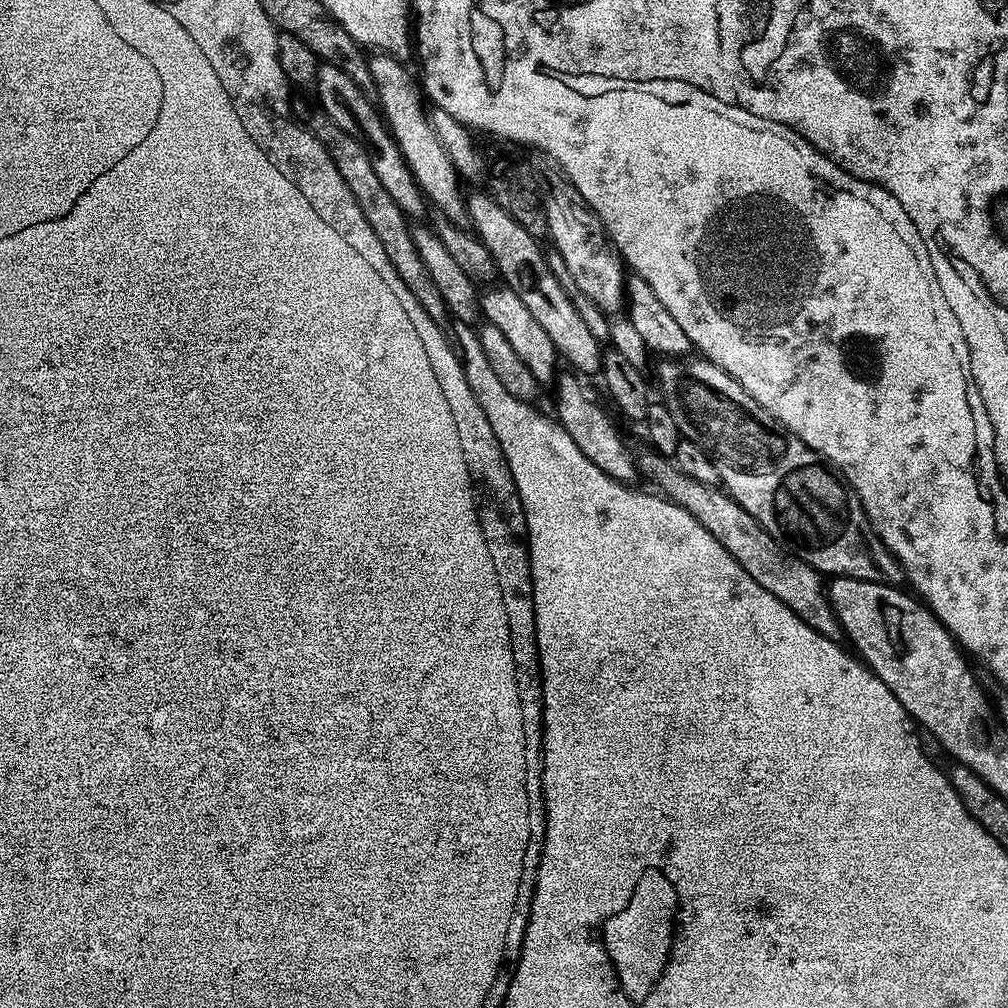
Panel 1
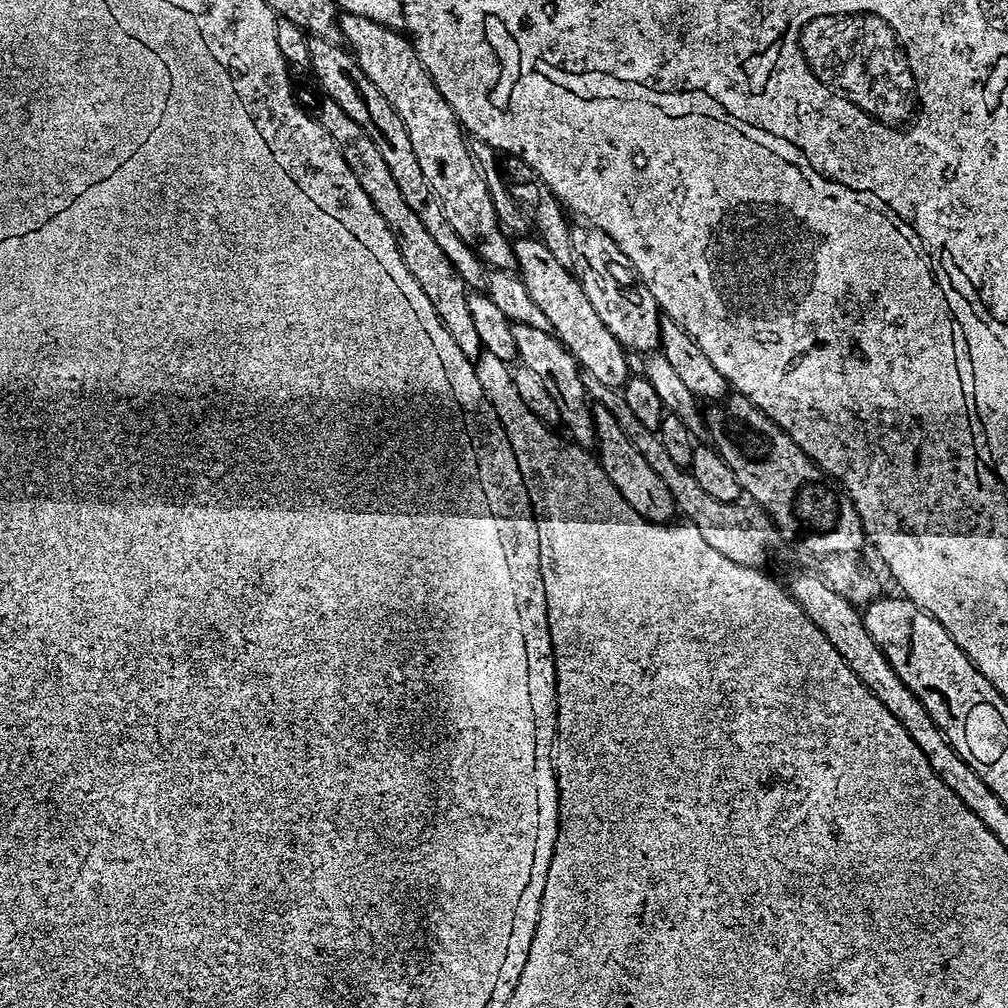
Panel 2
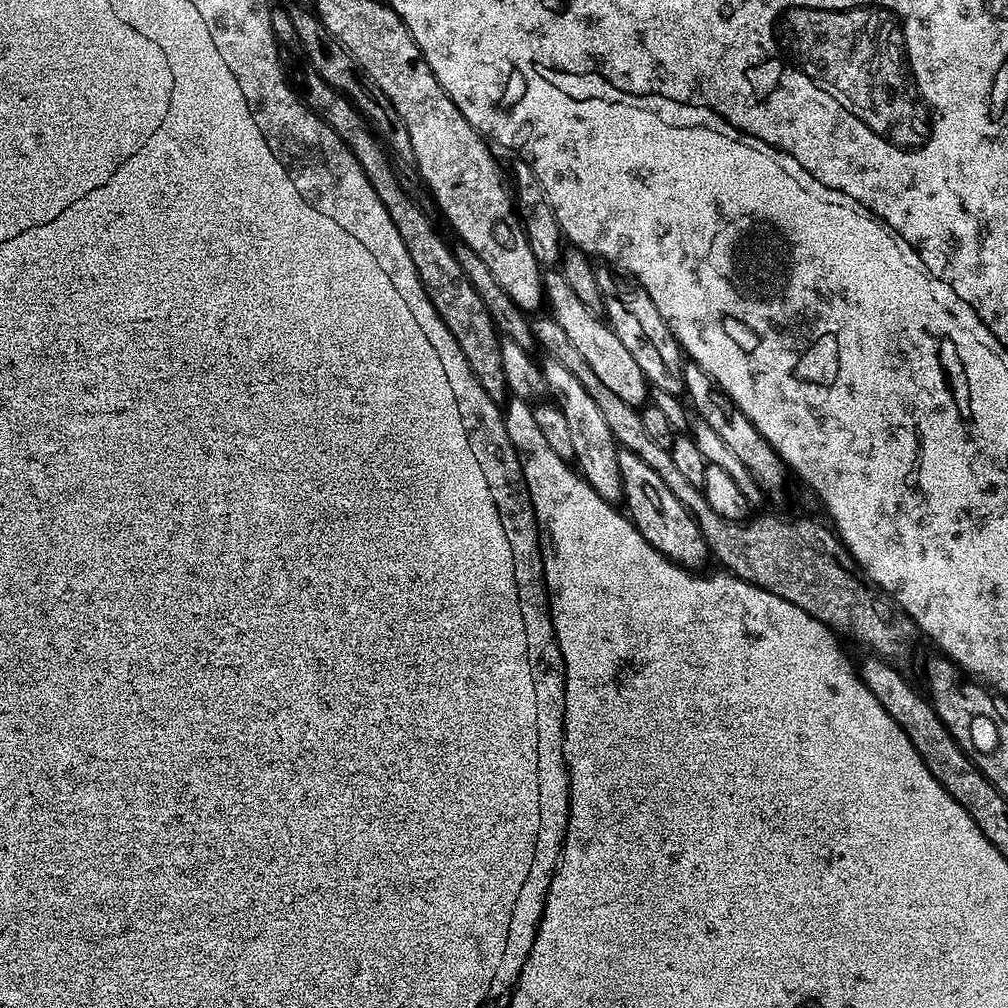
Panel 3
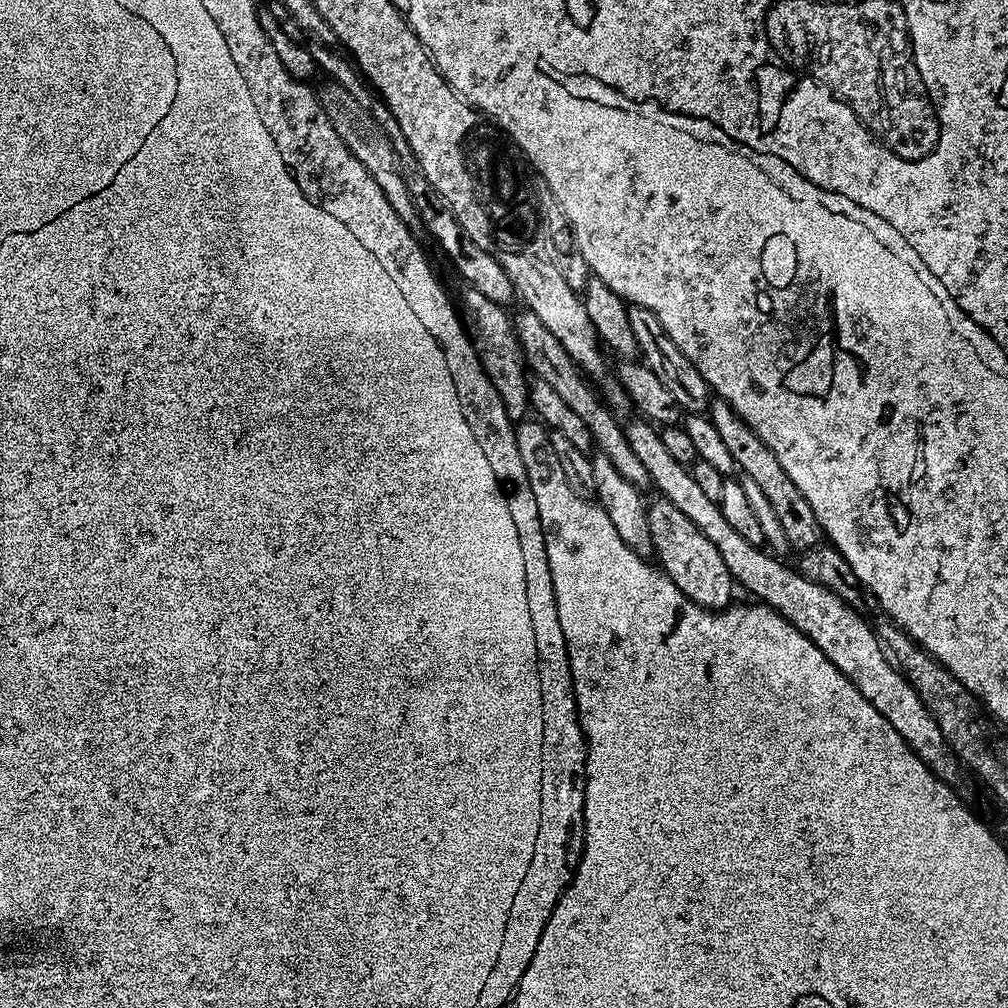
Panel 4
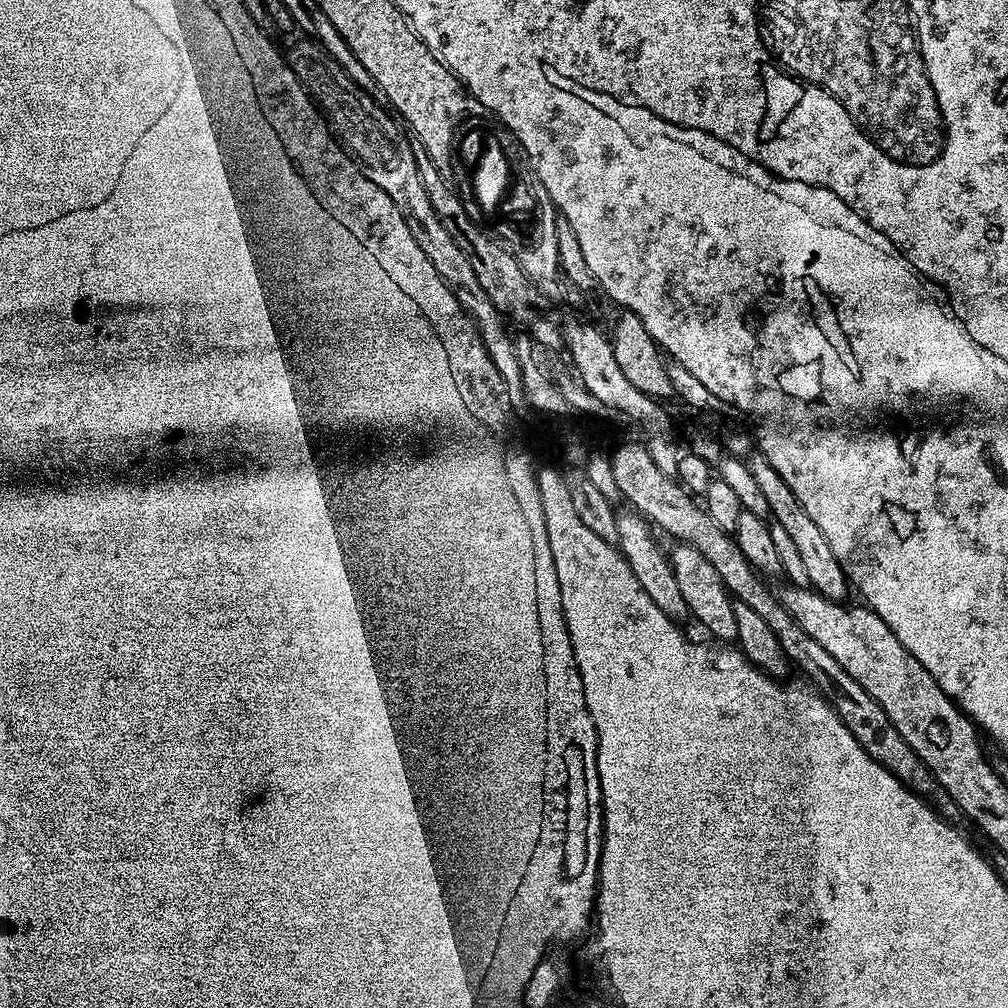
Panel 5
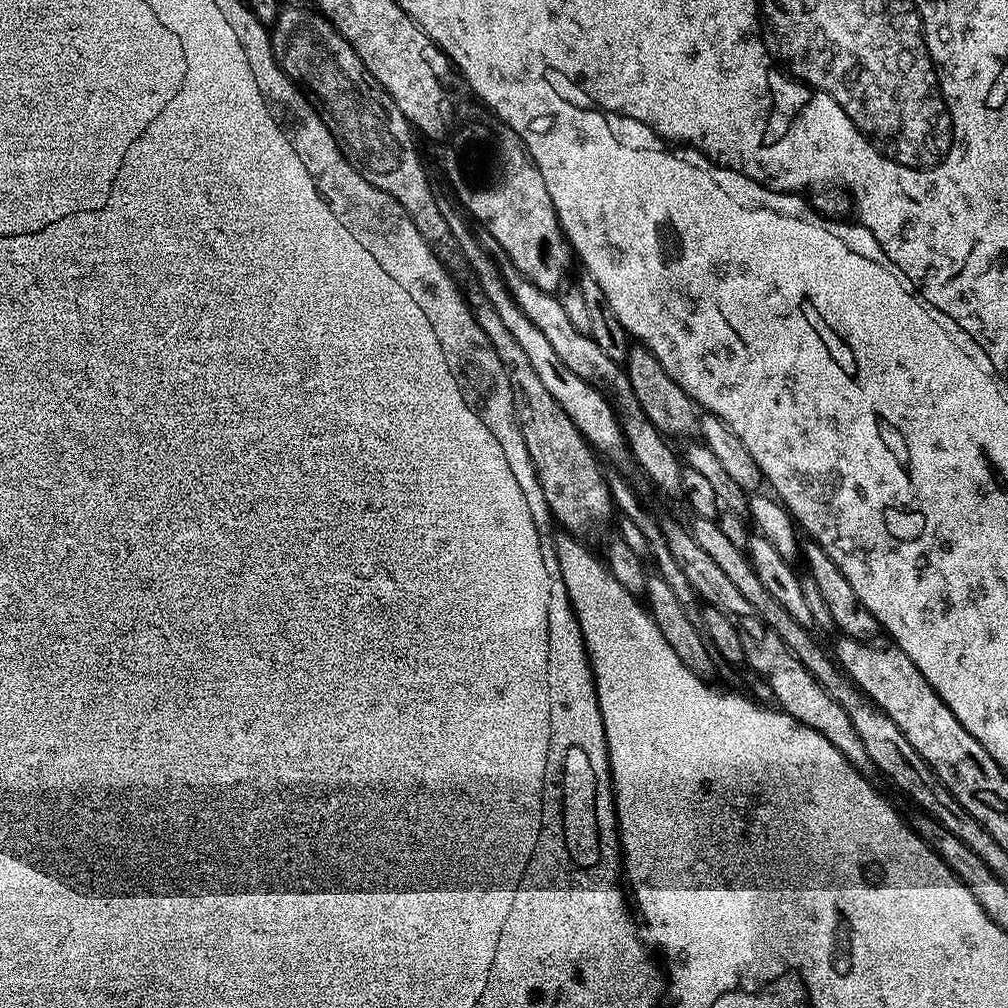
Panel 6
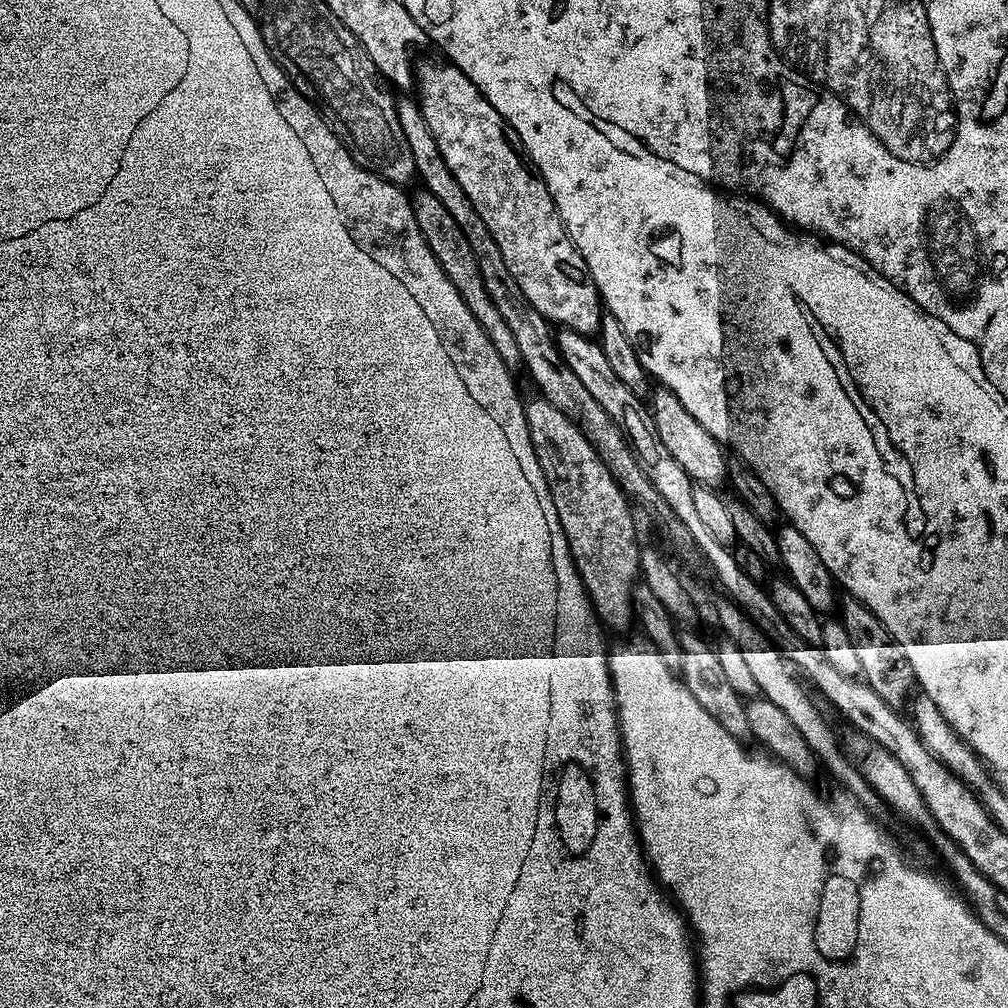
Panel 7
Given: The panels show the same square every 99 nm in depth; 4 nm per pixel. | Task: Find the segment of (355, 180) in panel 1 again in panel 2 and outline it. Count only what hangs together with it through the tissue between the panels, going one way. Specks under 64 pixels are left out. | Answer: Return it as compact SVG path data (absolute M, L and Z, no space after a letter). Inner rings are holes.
M321 97L318 106L316 119L324 130L326 130L335 140L335 144L342 150L346 164L354 173L354 178L365 191L370 202L374 203L374 208L378 214L382 215L387 224L387 228L394 236L395 246L402 256L406 268L413 274L422 292L429 298L430 304L434 307L438 318L446 326L447 333L458 345L458 350L465 354L468 360L476 361L483 351L481 340L478 338L478 330L471 321L468 308L468 289L450 262L446 259L446 254L442 253L434 238L427 233L425 226L418 219L418 214L411 210L410 206L403 201L402 194L399 193L398 184L391 177L390 170L387 169L386 162L383 161L382 154L377 146L371 141L370 136L362 130L358 122L347 117L346 112L333 99Z

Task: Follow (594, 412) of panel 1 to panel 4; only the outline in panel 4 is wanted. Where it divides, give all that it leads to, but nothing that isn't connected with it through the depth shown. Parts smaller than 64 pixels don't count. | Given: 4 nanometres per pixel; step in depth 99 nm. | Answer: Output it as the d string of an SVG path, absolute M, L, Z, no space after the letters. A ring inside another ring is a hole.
M656 498L647 505L650 536L653 539L653 550L659 567L672 579L674 586L686 594L698 606L719 610L733 603L732 588L734 581L730 570L726 570L726 562L722 562L722 554L714 547L714 542L678 510L670 501Z

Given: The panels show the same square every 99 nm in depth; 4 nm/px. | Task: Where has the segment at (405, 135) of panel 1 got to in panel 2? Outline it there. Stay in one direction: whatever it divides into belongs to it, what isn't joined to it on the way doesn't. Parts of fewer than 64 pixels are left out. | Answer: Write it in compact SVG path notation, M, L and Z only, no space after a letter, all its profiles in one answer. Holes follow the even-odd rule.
M349 12L339 17L338 23L343 43L355 56L358 66L362 66L362 74L366 74L366 78L382 90L382 98L398 110L398 118L402 118L406 134L410 134L410 146L414 146L418 167L426 182L430 182L430 190L438 194L438 202L442 202L442 210L450 226L454 226L454 234L475 250L476 257L489 269L515 269L513 241L508 240L509 233L495 213L491 190L468 152L466 133L454 110L446 98L442 98L438 86L434 86L430 74L422 66L411 39L403 31Z

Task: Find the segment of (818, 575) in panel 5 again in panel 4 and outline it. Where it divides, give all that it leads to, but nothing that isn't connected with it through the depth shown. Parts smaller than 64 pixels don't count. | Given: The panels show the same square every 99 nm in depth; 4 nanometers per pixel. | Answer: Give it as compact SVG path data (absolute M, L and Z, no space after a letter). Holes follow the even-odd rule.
M719 398L713 399L708 405L706 415L712 421L714 429L718 430L723 445L733 455L735 467L741 473L754 478L755 484L759 485L759 488L766 494L767 501L771 503L775 516L778 517L779 525L786 534L786 542L800 554L807 552L809 548L817 547L825 539L822 526L818 522L813 508L810 507L810 502L806 502L806 494L802 494L802 490L798 490L798 486L794 486L790 474L786 474L786 470L782 470L782 462L778 462L778 458L774 458L774 450L770 450L770 446L766 446L766 442L762 442L762 438L758 438L758 434L754 434L752 427L726 401Z

